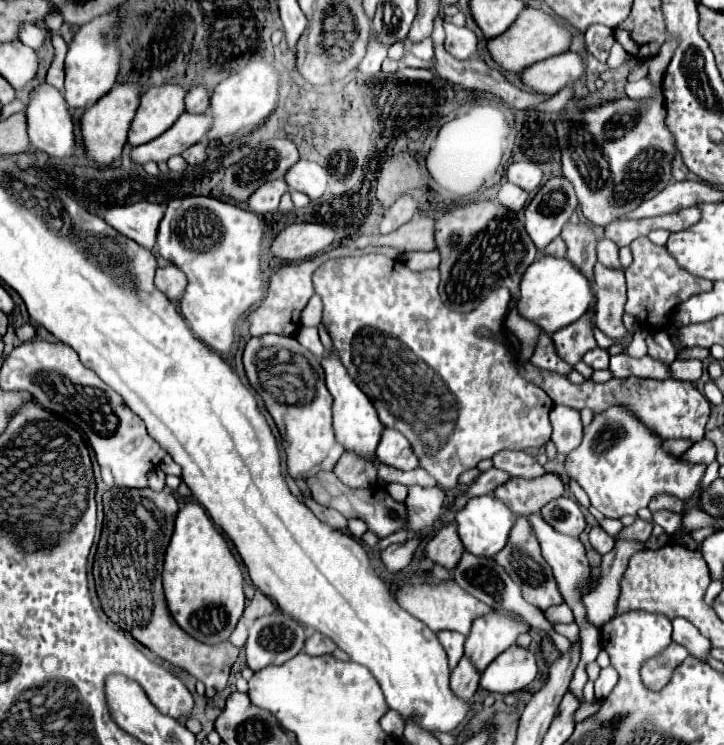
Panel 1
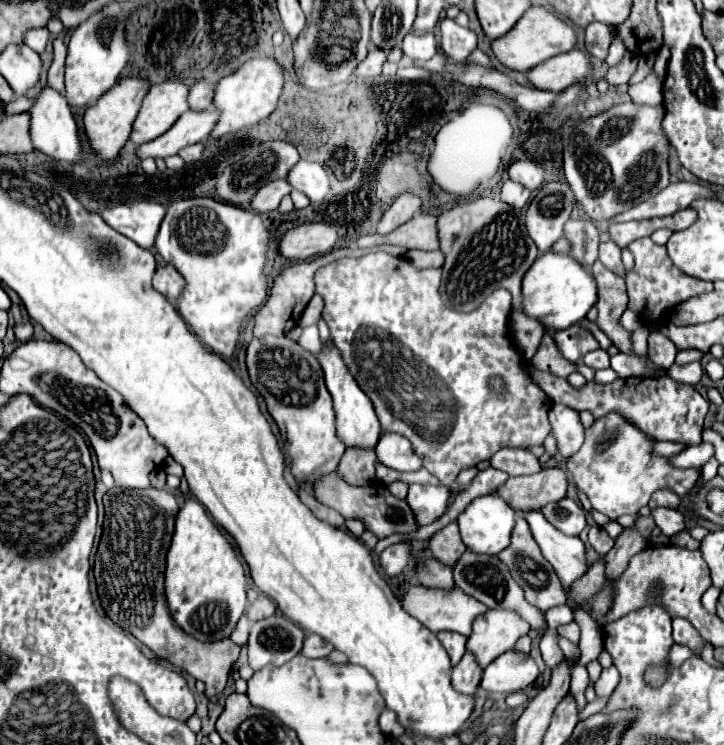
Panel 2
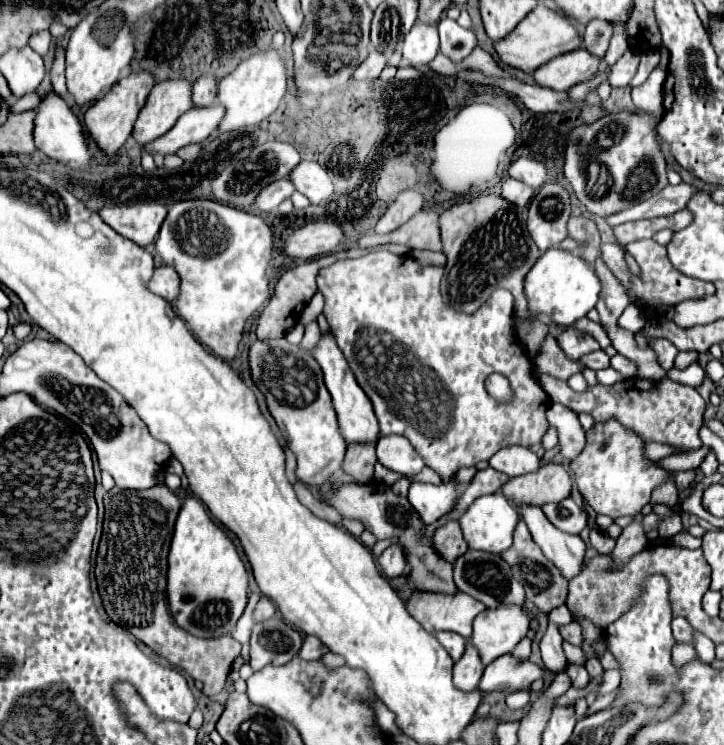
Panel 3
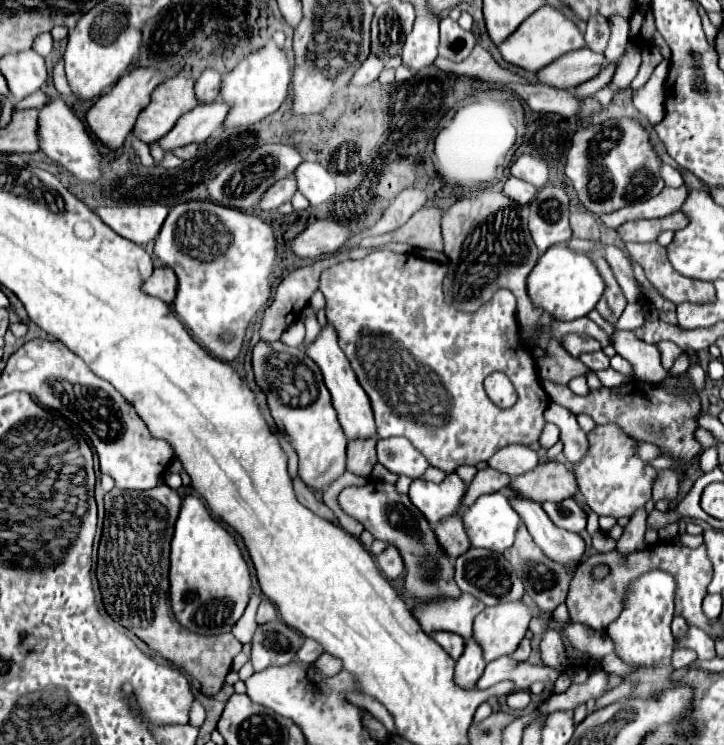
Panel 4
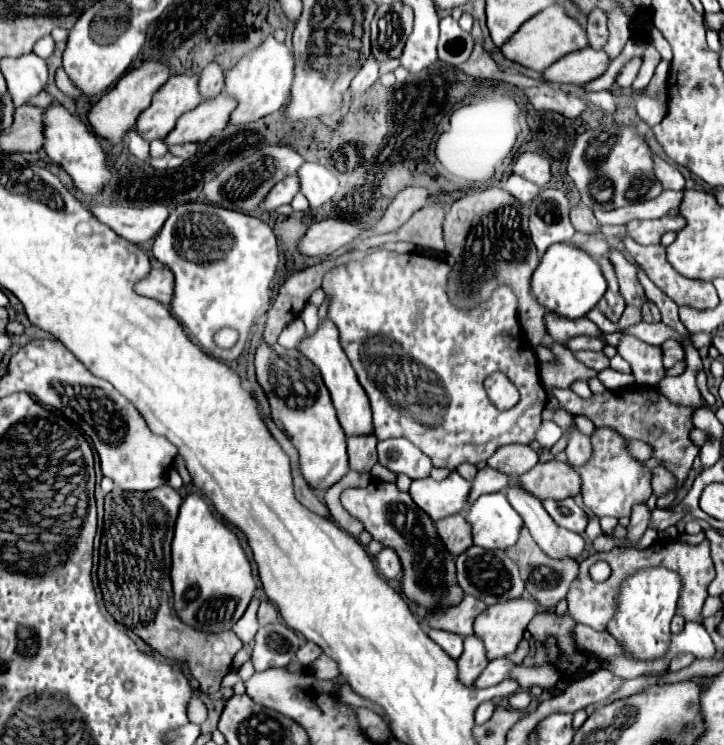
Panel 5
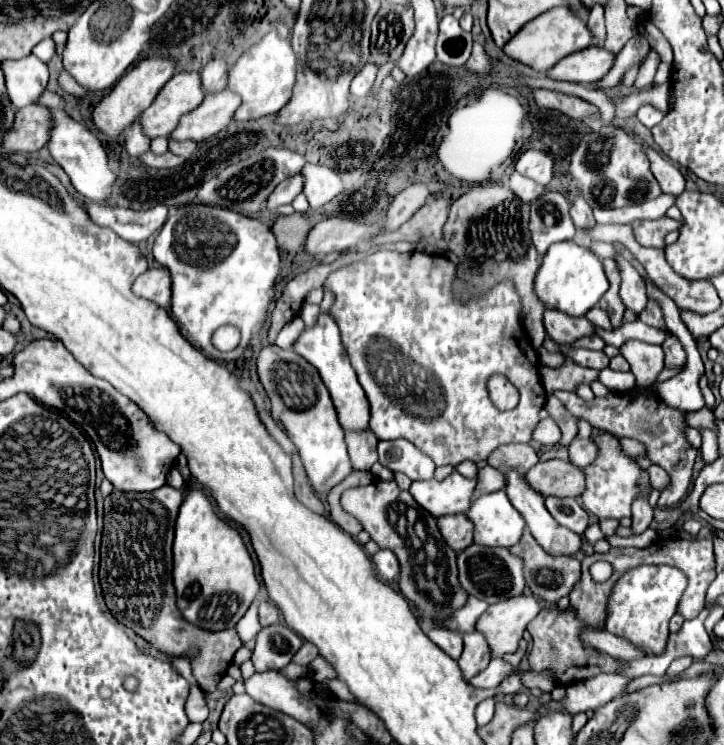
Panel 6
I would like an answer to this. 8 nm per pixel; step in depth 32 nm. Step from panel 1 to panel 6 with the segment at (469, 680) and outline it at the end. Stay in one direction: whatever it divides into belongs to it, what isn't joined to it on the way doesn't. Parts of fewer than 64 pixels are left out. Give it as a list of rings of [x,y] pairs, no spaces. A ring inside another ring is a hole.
[[[474,630],[470,634],[464,634],[464,652],[458,660],[458,666],[464,672],[466,680],[476,676],[480,670],[484,670],[490,658],[492,658],[492,650],[482,632]]]

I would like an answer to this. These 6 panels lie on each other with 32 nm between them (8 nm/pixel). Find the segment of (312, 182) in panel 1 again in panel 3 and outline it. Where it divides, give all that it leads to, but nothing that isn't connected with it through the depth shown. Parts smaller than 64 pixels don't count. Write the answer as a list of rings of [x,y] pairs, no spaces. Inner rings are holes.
[[[300,162],[290,178],[296,190],[302,192],[312,204],[320,204],[334,192],[330,174],[318,162]]]

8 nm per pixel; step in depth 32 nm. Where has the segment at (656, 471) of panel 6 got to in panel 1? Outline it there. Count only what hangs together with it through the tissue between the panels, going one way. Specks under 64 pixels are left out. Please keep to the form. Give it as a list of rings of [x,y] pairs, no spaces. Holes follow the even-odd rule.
[[[658,494],[652,502],[650,502],[650,512],[656,512],[660,508],[668,508],[668,510],[674,510],[674,512],[682,512],[684,508],[684,502],[682,500],[676,500],[676,496],[672,494]]]

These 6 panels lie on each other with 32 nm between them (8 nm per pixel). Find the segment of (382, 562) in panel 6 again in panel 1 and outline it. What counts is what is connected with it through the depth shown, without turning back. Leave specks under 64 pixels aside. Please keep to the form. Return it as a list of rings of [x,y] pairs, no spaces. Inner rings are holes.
[[[408,540],[404,544],[390,544],[382,552],[382,562],[390,574],[398,574],[402,568],[406,568],[418,548],[416,540]]]

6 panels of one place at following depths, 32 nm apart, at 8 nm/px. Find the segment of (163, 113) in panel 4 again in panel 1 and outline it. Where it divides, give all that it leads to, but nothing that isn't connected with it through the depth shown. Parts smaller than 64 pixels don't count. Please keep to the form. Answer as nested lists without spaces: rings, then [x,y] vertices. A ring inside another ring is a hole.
[[[162,84],[146,90],[132,120],[128,142],[140,146],[164,134],[184,112],[184,98],[186,88],[180,84]]]

